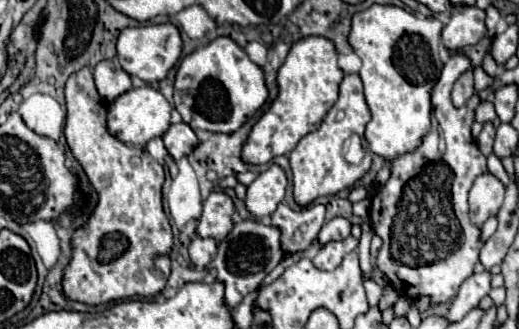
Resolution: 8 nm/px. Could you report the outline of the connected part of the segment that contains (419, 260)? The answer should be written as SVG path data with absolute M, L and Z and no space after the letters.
M453 51L443 65L441 77L435 83L431 91L431 129L423 137L421 145L405 155L399 155L395 159L389 159L391 163L391 177L387 183L377 191L369 217L375 233L383 239L381 253L377 255L377 267L385 273L389 285L403 297L415 299L419 295L429 295L433 303L445 303L451 301L461 283L473 275L473 267L479 261L479 251L483 243L479 241L479 227L469 219L469 205L467 205L467 193L471 191L473 181L487 171L487 159L479 151L475 139L471 137L471 125L475 121L475 109L481 99L473 95L467 105L455 107L451 103L451 87L457 81L457 77L471 69L471 59L463 51Z

